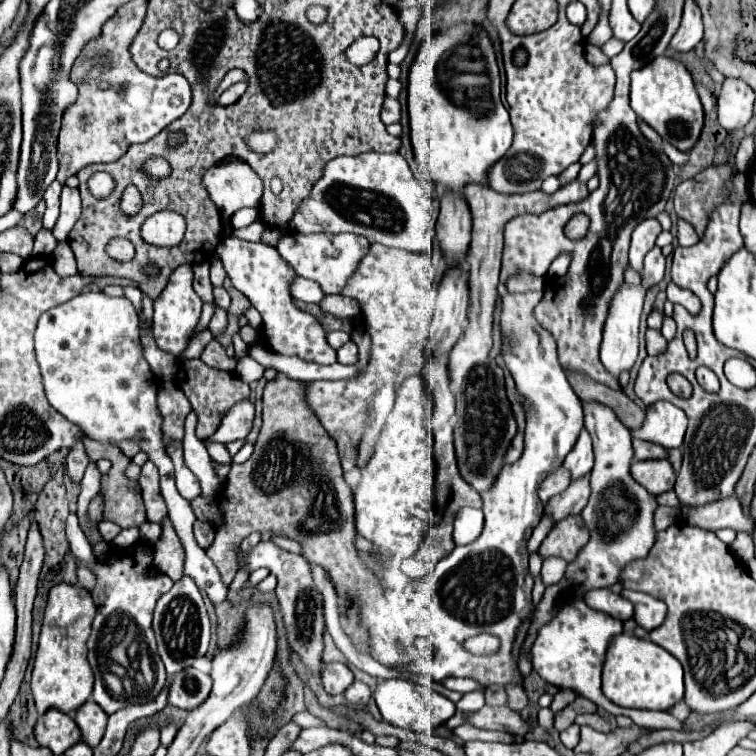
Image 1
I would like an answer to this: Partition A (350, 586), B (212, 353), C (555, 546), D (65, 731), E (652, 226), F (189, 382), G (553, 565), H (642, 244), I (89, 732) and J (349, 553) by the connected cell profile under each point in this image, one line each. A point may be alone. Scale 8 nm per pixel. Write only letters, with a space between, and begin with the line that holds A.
A J
B
C
D
E H
F
G
I

